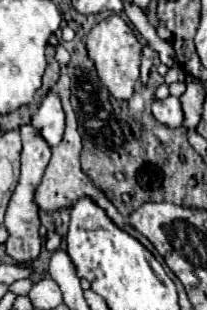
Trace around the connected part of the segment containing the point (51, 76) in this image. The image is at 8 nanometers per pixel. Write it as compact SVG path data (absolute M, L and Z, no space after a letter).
M47 47L47 67L42 77L42 86L37 91L40 100L47 94L47 91L51 90L51 87L55 85L55 81L59 79L60 76L60 66L57 65L55 61L55 47Z

